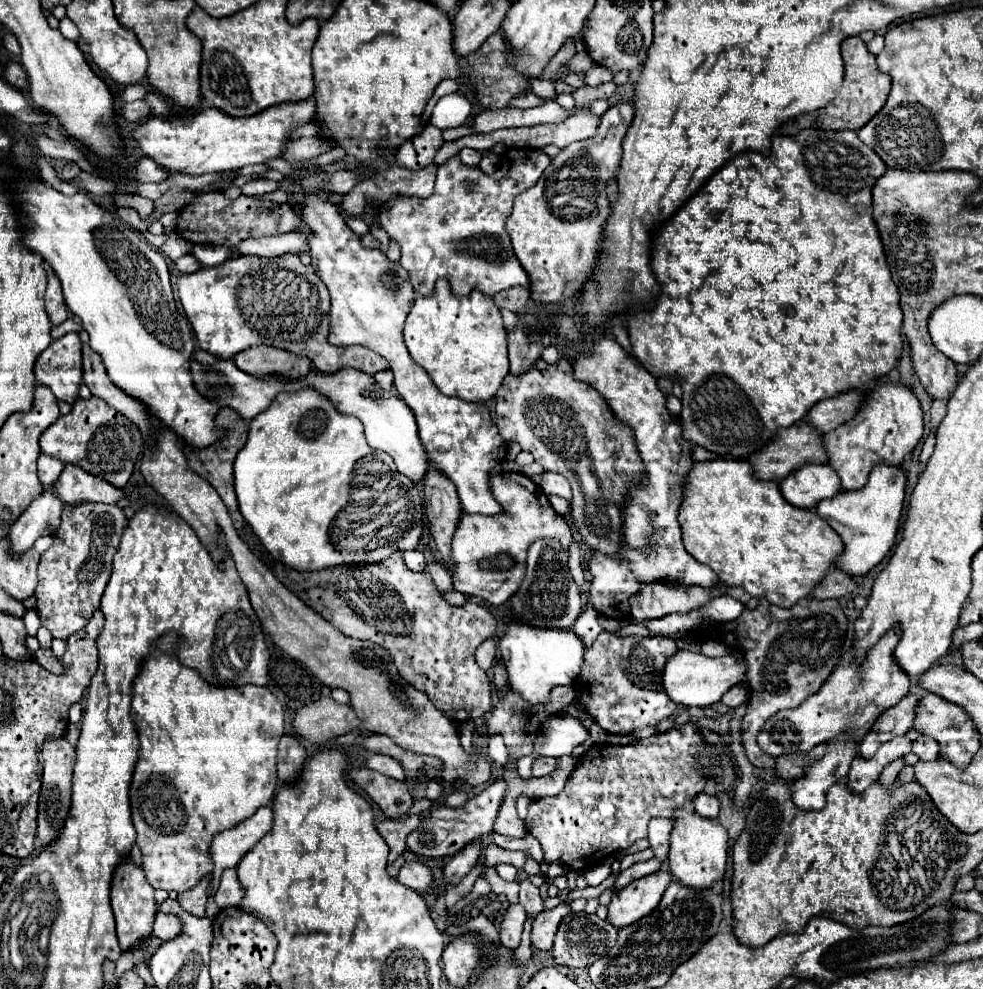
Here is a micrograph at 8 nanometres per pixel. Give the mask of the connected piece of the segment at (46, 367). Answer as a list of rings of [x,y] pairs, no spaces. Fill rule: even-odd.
[[[68,333],[52,341],[34,365],[36,379],[66,403],[74,403],[78,399],[78,385],[82,381],[80,345],[78,333]]]

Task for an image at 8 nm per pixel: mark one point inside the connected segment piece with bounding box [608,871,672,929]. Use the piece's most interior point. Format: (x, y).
(628, 905)

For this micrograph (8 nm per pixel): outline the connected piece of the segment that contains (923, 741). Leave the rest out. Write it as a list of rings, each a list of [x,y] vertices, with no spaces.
[[[924,735],[912,743],[912,753],[920,759],[920,761],[934,761],[938,757],[938,743],[934,743],[934,739],[926,739]]]

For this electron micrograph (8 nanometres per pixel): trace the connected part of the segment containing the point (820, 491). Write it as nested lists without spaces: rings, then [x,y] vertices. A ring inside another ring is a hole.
[[[802,465],[780,481],[782,495],[800,509],[814,509],[822,499],[838,495],[840,489],[840,477],[830,465]]]

